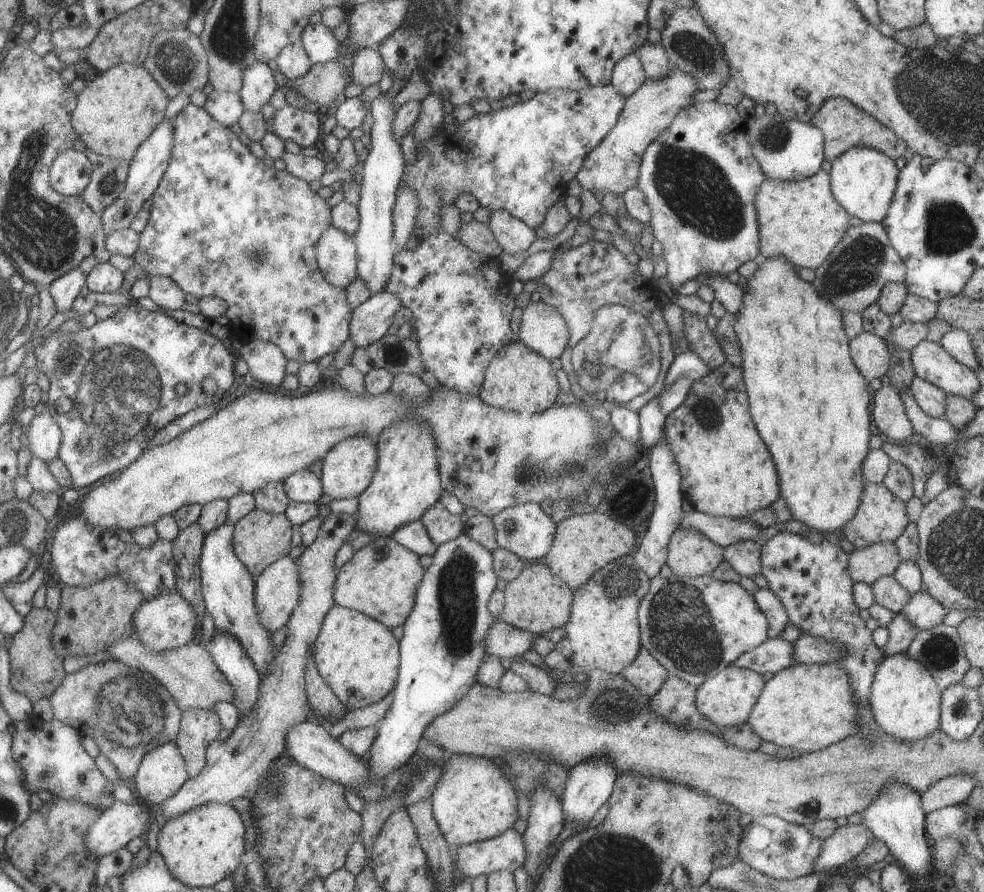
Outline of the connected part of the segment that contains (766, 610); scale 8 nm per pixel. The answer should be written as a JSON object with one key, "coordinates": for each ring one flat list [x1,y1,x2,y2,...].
{"coordinates":[[757,587,752,596,759,611,767,620,769,626,767,636,769,636,769,639,778,638,781,631,789,623,781,602,773,595,773,592,765,588]]}

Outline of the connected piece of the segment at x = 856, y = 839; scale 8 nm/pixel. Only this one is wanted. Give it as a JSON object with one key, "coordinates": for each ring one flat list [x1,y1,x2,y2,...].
{"coordinates":[[846,824,835,828,835,832,823,839,821,850,811,864,811,874,815,872,828,872,830,868,838,868,851,862,867,844,874,838,863,824]]}

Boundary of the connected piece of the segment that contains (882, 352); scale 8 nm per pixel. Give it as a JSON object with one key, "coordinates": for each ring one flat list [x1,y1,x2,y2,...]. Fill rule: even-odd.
{"coordinates":[[862,331,848,340,848,348,851,362,865,381,881,379,886,375,889,354,882,338]]}

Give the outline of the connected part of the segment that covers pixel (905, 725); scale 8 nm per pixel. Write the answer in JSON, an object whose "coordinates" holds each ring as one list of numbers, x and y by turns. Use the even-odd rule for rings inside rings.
{"coordinates":[[905,652,884,656,871,682,869,706,878,729,899,740,917,742,939,729,941,691,929,672]]}

